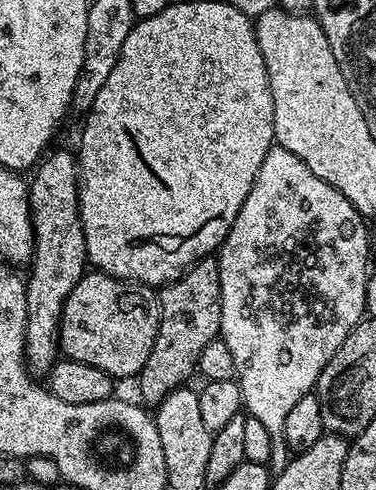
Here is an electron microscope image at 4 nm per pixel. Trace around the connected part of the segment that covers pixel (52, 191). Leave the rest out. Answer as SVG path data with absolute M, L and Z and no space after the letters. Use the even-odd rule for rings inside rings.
M61 149L58 153L50 152L36 166L29 187L29 210L33 220L33 256L28 266L29 277L25 281L25 298L27 299L27 327L25 328L25 364L30 374L48 374L50 368L59 359L59 342L57 330L61 328L61 312L65 306L67 295L79 283L79 279L87 272L85 240L83 239L83 223L79 215L79 170L76 156Z

